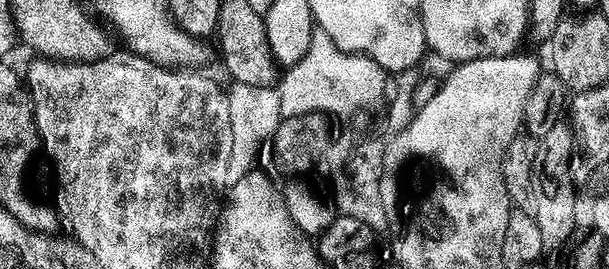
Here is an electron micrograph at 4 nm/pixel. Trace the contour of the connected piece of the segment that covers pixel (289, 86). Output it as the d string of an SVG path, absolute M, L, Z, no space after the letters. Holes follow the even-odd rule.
M319 27L313 28L309 49L305 57L287 70L279 78L278 90L281 97L281 118L303 117L305 115L327 115L333 122L340 124L340 134L335 134L330 145L332 166L328 169L328 181L332 184L332 197L335 208L341 214L360 219L362 201L354 197L348 187L346 175L356 153L356 101L354 99L374 99L380 95L382 75L381 65L375 65L368 57L346 53L330 39ZM336 200L336 201L335 201ZM340 208L340 209L339 209Z

